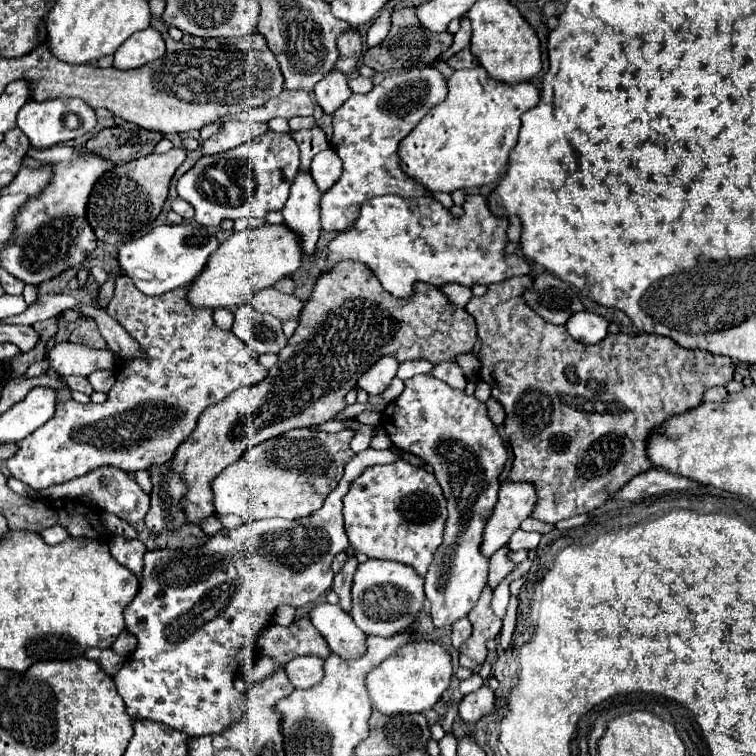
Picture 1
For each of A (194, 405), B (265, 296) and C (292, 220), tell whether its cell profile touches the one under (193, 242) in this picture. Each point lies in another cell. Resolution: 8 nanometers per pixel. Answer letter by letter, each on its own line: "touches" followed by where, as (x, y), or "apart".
A: touches (148, 294)
B: apart
C: apart

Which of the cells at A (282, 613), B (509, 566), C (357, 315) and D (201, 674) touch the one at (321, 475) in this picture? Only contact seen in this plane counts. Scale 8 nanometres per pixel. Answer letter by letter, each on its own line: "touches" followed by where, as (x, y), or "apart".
A: apart
B: apart
C: touches (242, 454)
D: touches (312, 512)

